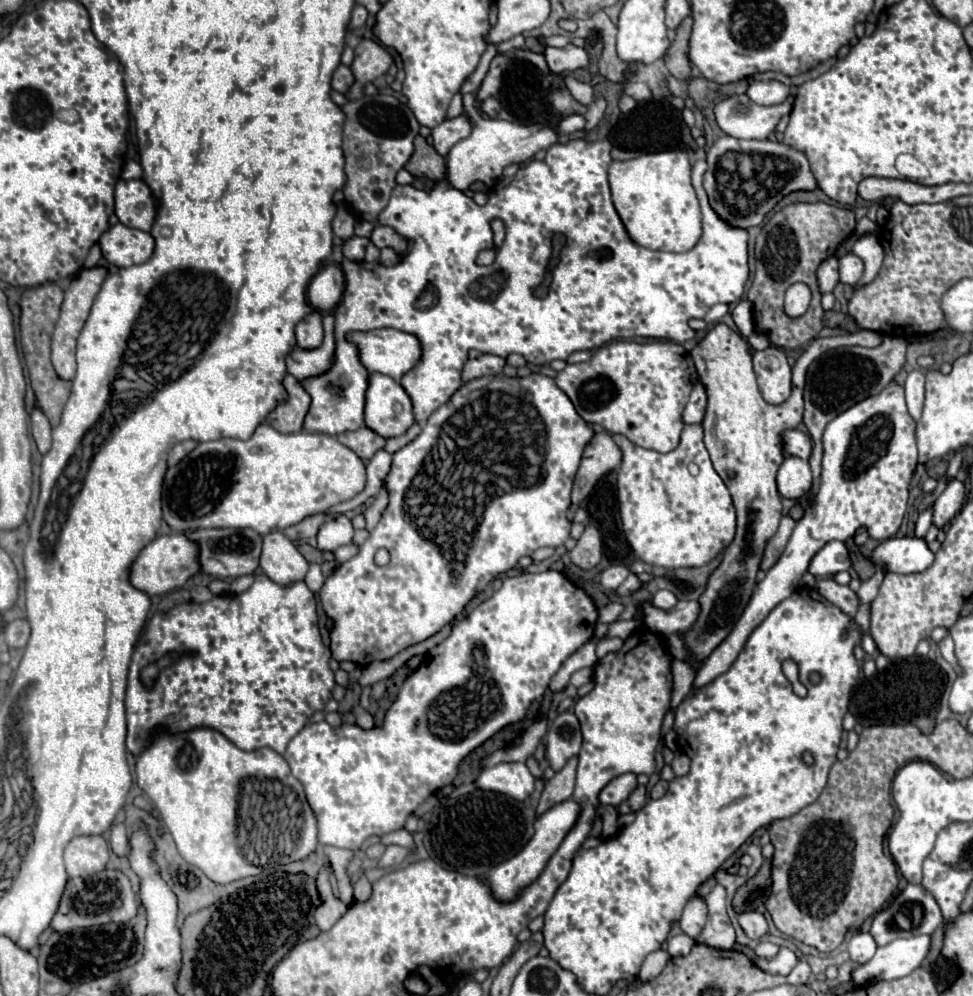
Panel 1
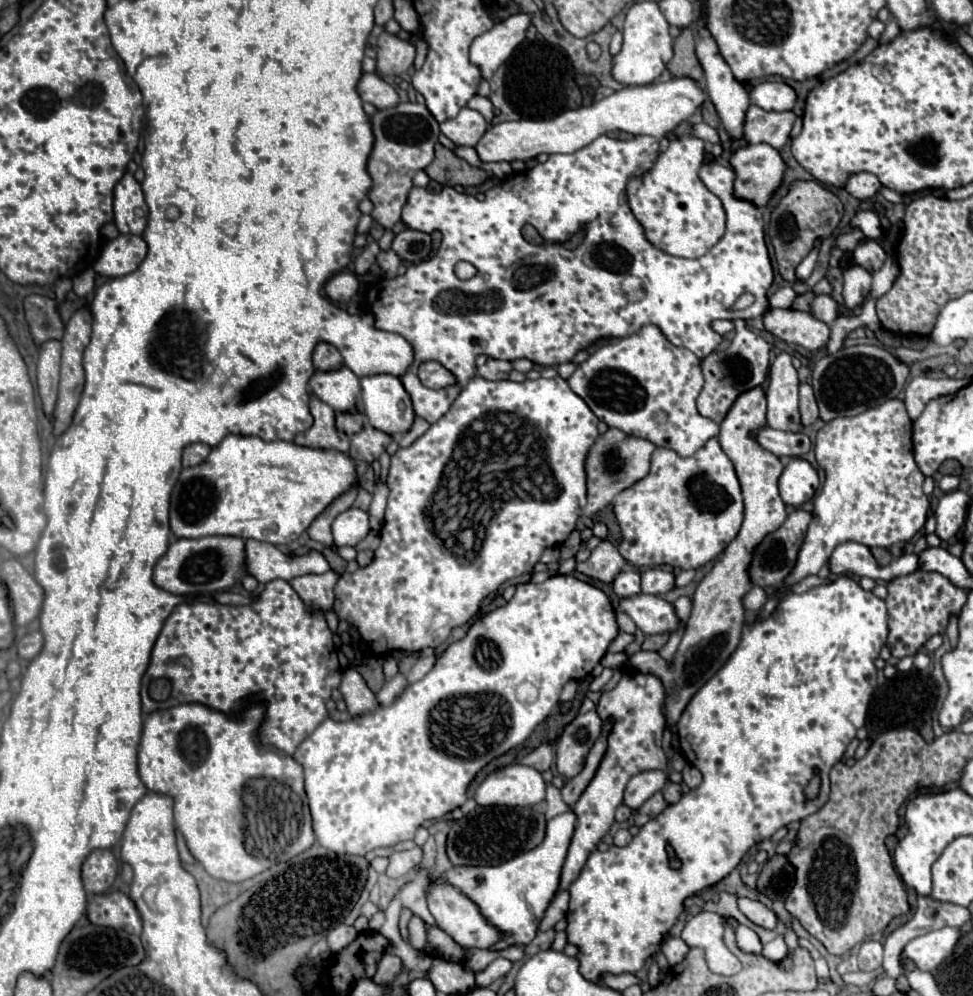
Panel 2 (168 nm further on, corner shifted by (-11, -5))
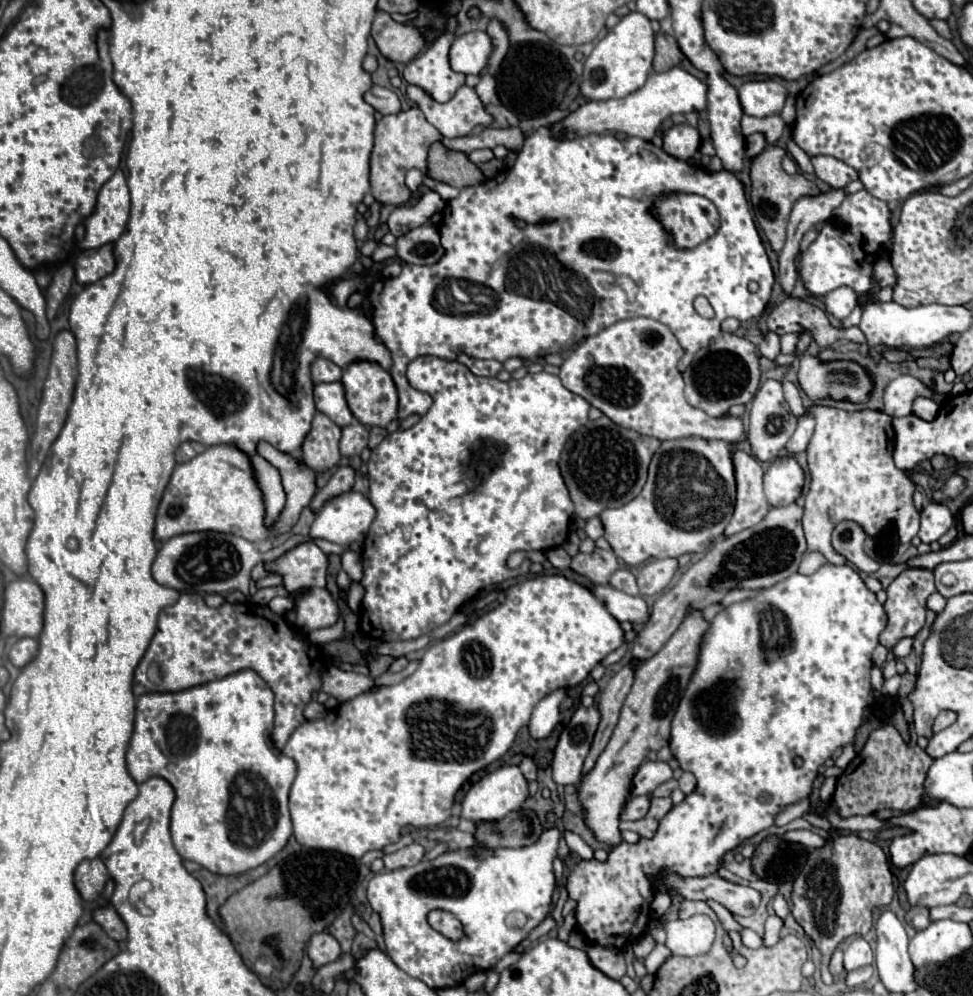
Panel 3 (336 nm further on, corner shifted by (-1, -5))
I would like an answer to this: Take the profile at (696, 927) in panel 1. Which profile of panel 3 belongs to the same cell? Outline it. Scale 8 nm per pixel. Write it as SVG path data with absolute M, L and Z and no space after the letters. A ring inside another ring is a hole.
M707 915L663 921L663 929L667 933L665 945L673 955L695 957L707 953L715 941L715 925Z

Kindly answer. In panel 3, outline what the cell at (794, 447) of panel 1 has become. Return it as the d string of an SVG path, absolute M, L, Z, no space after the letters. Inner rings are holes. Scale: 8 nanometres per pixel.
M637 317L619 321L597 335L587 337L563 361L559 377L569 391L585 397L613 423L633 429L641 435L657 437L659 441L701 437L739 443L745 437L741 419L715 419L685 401L685 383L677 371L681 357L683 349L667 325L655 319Z

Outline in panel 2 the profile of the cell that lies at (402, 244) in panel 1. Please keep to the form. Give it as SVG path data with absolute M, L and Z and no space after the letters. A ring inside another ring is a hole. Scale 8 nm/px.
M405 229L395 235L391 249L407 263L419 263L431 253L431 237L421 231Z

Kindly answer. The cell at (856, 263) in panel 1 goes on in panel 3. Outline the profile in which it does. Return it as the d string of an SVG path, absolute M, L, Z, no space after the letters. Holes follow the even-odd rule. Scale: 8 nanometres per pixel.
M841 287L825 295L825 311L837 319L847 317L855 309L855 305L857 305L857 293L853 293L853 289L849 287Z

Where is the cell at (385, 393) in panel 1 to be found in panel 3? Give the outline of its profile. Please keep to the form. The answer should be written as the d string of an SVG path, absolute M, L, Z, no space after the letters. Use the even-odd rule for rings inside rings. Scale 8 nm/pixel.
M353 361L343 371L343 387L351 413L363 425L385 427L397 417L397 389L391 375L373 361Z

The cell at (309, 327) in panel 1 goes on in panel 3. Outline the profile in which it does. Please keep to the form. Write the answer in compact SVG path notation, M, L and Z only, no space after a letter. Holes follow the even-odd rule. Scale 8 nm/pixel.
M317 357L311 365L311 375L313 375L313 381L315 385L319 383L333 383L333 381L341 381L341 375L343 375L343 369L339 369L335 363L331 363L329 359L323 359L323 357Z

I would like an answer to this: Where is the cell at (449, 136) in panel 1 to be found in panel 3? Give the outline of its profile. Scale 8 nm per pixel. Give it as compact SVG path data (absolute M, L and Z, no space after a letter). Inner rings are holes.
M407 85L407 97L419 105L427 121L437 127L443 137L465 137L473 127L491 123L491 117L487 115L479 95L467 85L461 85L445 103L437 103L425 89L417 85Z

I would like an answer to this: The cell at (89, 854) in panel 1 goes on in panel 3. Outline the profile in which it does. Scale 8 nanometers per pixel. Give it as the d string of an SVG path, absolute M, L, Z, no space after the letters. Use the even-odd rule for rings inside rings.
M99 857L81 861L79 867L75 869L75 887L85 901L95 901L101 895L107 879L109 871Z

